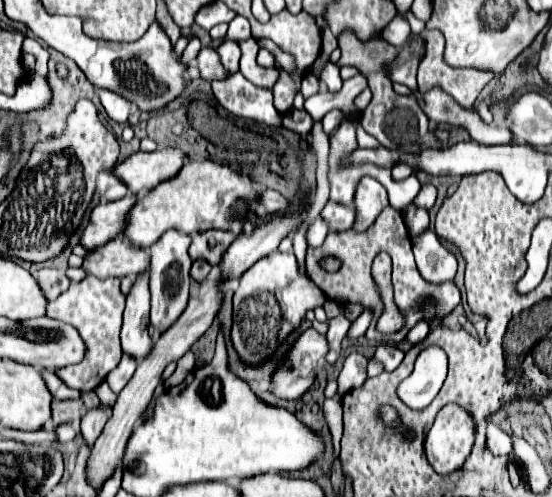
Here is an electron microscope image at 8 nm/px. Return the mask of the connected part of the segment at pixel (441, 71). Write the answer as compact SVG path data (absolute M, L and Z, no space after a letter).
M424 29L422 33L418 35L410 35L410 41L412 39L420 39L424 43L424 57L418 65L418 91L420 93L426 93L430 91L432 87L440 87L442 91L446 91L450 97L454 97L462 107L472 107L474 101L478 99L480 91L484 89L484 85L490 81L490 73L482 73L482 71L476 71L476 69L454 69L454 67L448 67L444 63L445 39L440 31L428 31Z

